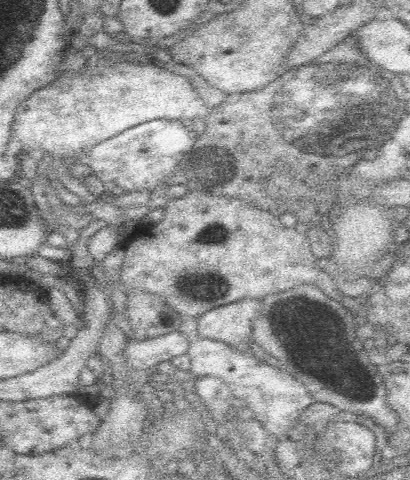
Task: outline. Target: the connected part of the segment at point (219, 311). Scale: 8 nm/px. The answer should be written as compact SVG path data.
M240 300L232 302L222 308L212 308L210 312L200 314L190 326L192 332L198 330L198 334L193 334L194 338L204 336L206 338L216 338L236 344L236 346L248 346L250 332L252 332L252 318L260 310L260 302L256 300Z

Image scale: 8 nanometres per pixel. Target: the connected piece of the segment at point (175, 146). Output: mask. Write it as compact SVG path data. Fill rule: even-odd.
M152 120L148 124L130 128L110 140L104 140L102 144L94 146L88 154L78 156L78 160L90 166L92 174L98 174L106 186L116 184L121 186L124 192L162 193L164 188L169 186L170 176L179 167L178 162L194 146L194 142L196 134L188 130L180 120Z

